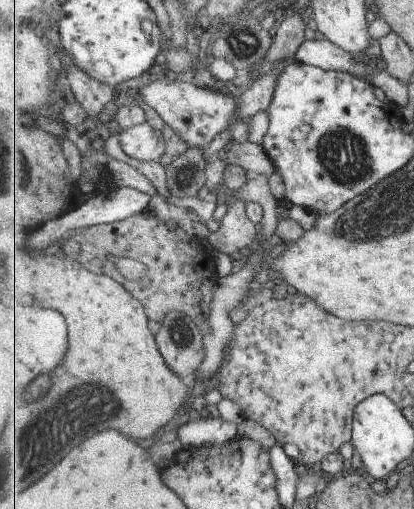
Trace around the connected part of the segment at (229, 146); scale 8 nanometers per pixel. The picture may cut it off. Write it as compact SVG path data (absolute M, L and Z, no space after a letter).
M231 140L221 150L224 162L227 165L238 165L245 168L250 174L264 174L270 176L277 168L268 153L259 142L240 144Z

